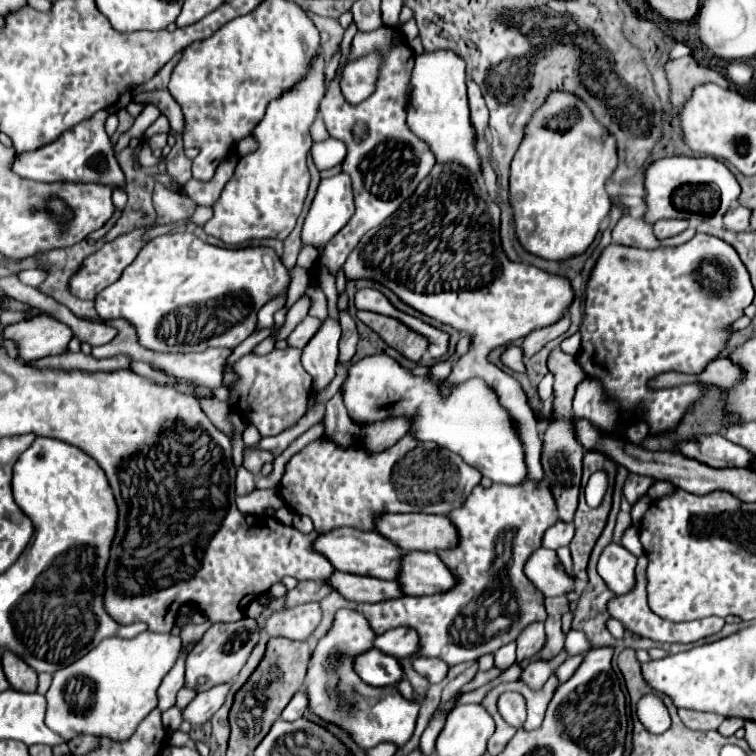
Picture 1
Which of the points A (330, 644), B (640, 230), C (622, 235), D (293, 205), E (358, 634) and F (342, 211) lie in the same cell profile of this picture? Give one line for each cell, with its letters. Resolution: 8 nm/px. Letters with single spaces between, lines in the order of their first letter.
A E
B C
D
F

